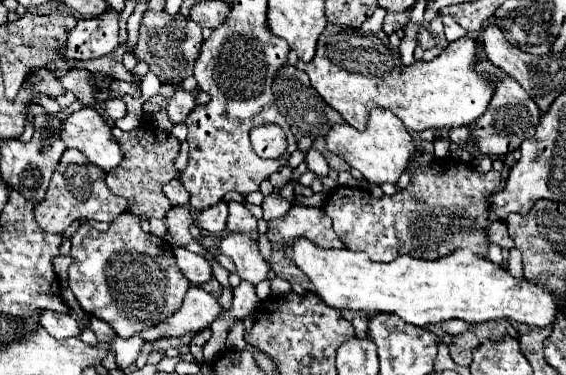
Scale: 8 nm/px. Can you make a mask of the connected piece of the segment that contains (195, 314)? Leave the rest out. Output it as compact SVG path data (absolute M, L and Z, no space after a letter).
M189 287L179 311L163 323L141 331L141 337L145 341L157 341L163 337L183 337L185 333L209 327L213 319L217 319L219 311L221 307L213 295L205 293L201 287Z

